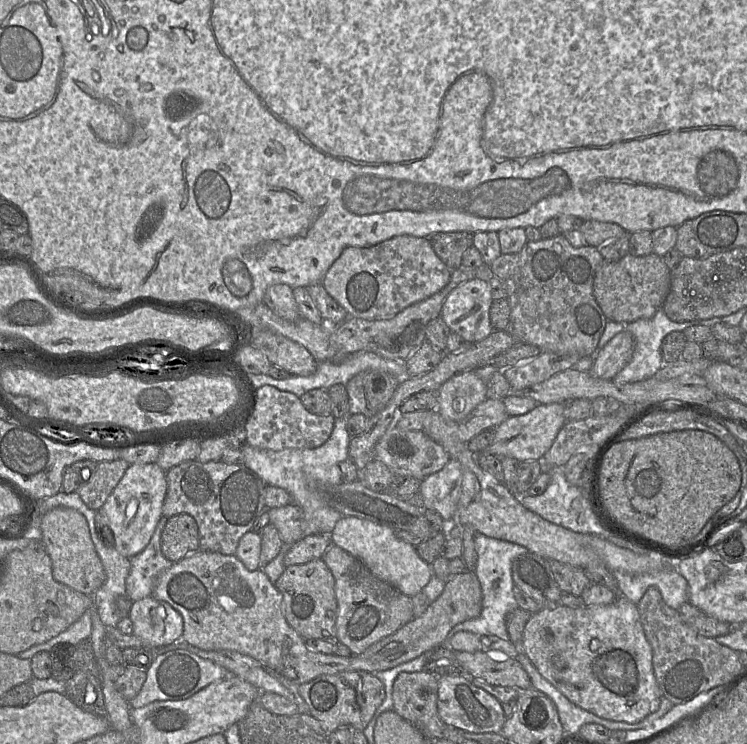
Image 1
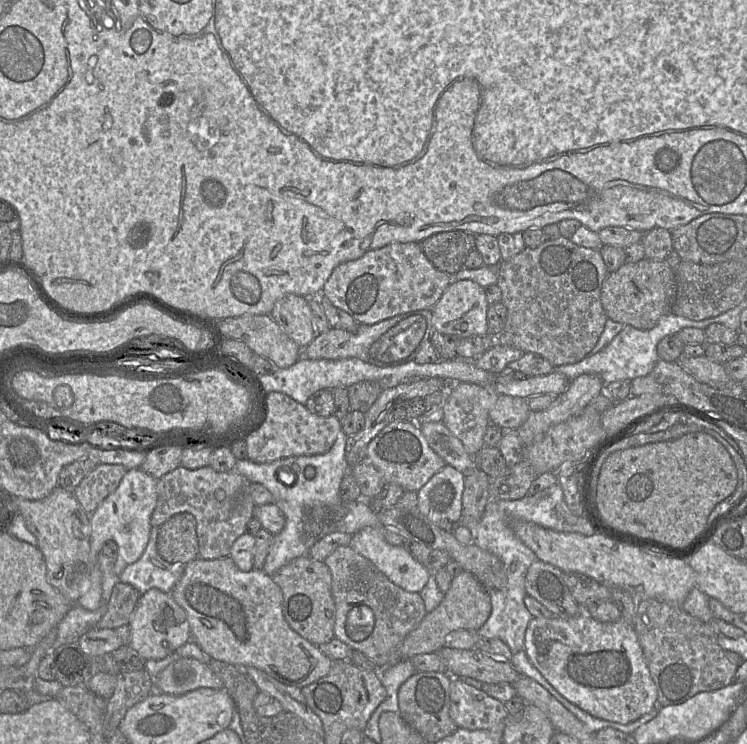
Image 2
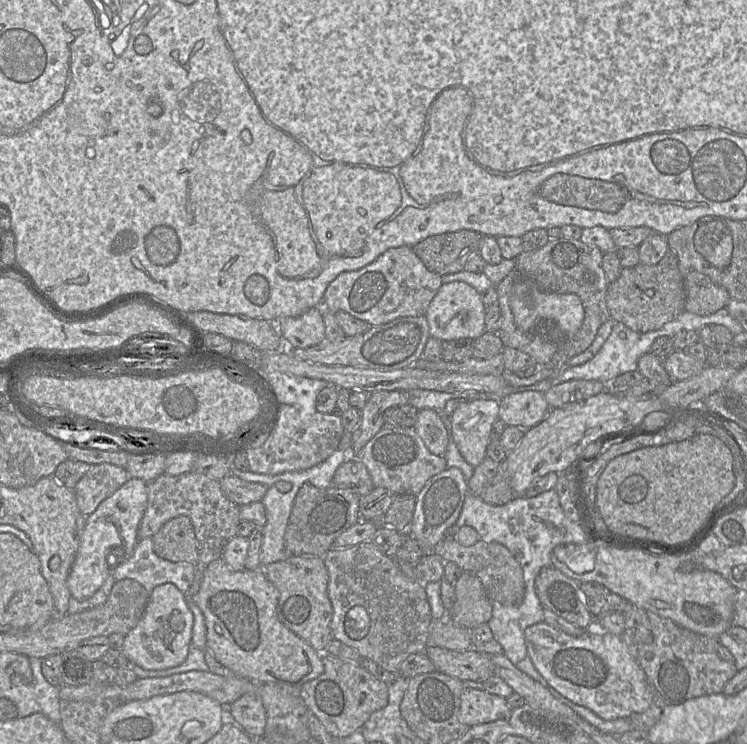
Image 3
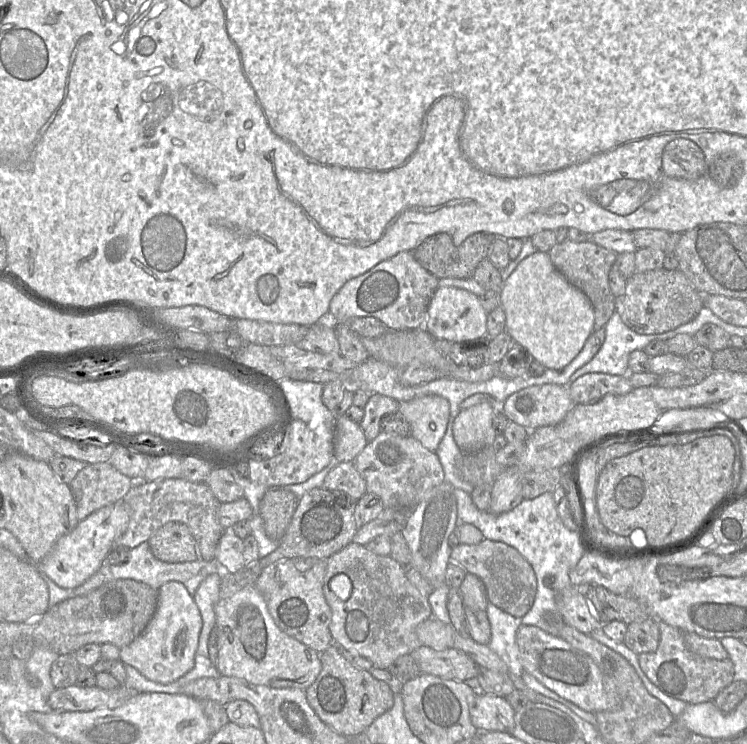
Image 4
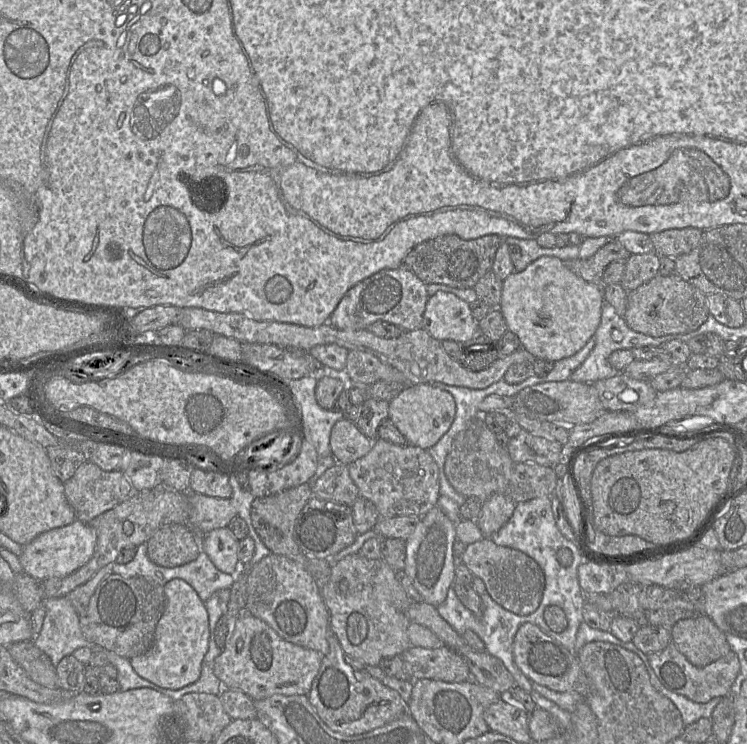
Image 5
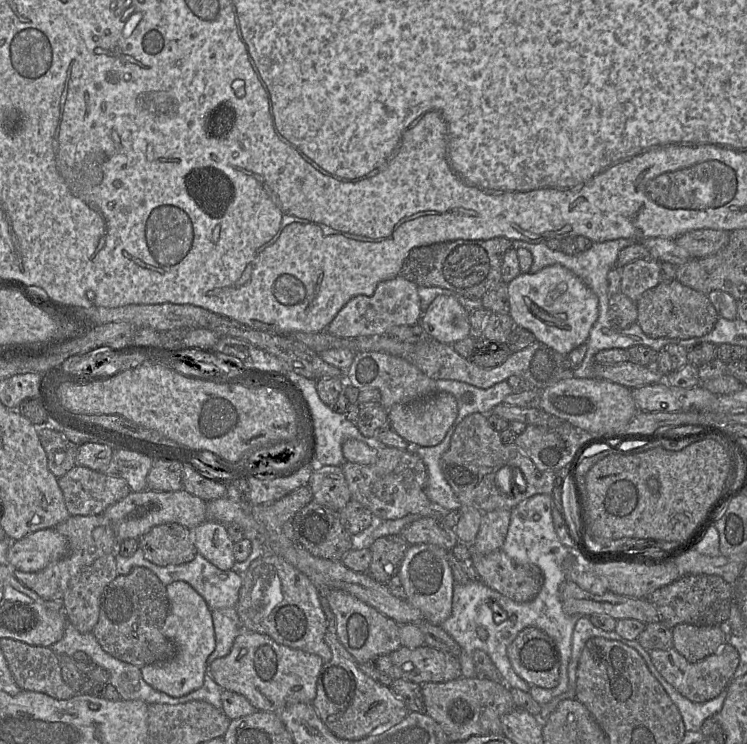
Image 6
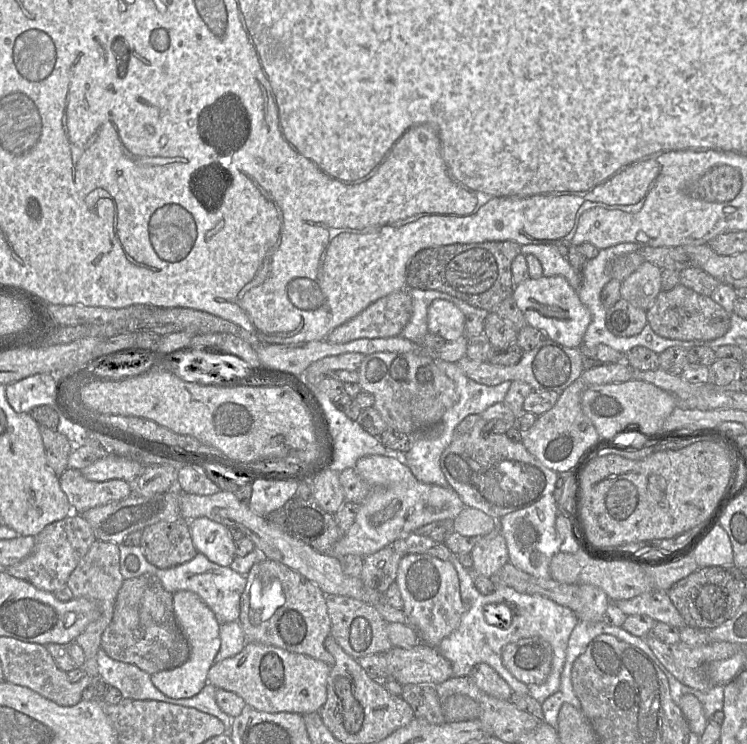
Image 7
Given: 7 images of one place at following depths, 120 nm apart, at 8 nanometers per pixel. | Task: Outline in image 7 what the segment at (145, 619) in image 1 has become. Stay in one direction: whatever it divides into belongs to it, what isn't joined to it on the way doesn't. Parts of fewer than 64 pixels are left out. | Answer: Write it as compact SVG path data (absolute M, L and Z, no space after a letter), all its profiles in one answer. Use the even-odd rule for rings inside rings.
M181 590L173 594L173 610L176 622L190 647L188 660L179 667L150 675L154 686L164 695L174 698L192 698L207 683L207 675L220 649L219 626L214 613L205 602L191 591Z

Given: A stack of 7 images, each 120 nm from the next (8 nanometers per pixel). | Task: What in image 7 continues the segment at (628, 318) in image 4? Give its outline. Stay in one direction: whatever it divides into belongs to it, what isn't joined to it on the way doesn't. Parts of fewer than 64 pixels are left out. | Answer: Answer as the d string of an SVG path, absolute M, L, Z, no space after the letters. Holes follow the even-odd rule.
M681 283L669 291L660 291L646 315L647 323L657 335L682 341L714 340L723 336L730 327L730 313L710 296L699 294Z

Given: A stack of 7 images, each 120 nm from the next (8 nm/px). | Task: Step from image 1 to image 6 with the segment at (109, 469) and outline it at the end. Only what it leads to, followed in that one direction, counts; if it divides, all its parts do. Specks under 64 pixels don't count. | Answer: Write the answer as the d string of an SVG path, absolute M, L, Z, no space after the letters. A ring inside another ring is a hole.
M77 465L58 478L58 484L71 516L102 514L131 492L124 479Z

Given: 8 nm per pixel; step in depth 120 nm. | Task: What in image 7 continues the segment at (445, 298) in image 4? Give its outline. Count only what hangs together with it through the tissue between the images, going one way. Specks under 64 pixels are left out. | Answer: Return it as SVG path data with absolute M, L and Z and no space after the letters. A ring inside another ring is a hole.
M435 299L427 314L428 332L441 336L446 342L455 341L464 335L465 315L452 302Z

